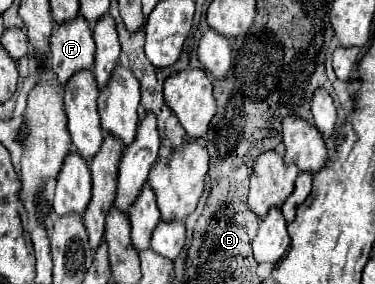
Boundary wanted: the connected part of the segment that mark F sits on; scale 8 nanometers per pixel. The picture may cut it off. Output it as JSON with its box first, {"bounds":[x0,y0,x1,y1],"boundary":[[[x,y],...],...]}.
{"bounds":[51,16,95,84],"boundary":[[[81,16],[55,24],[51,32],[51,70],[65,84],[77,70],[89,70],[95,60],[93,32]]]}

